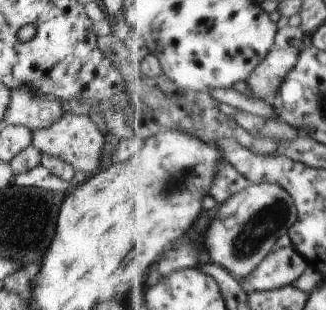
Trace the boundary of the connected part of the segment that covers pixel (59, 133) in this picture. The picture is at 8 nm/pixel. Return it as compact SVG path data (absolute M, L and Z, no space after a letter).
M79 111L64 112L57 123L45 129L34 130L32 132L32 144L41 154L59 157L68 163L75 171L83 171L87 175L95 174L99 167L101 153L110 147L110 142L103 137L97 125Z

